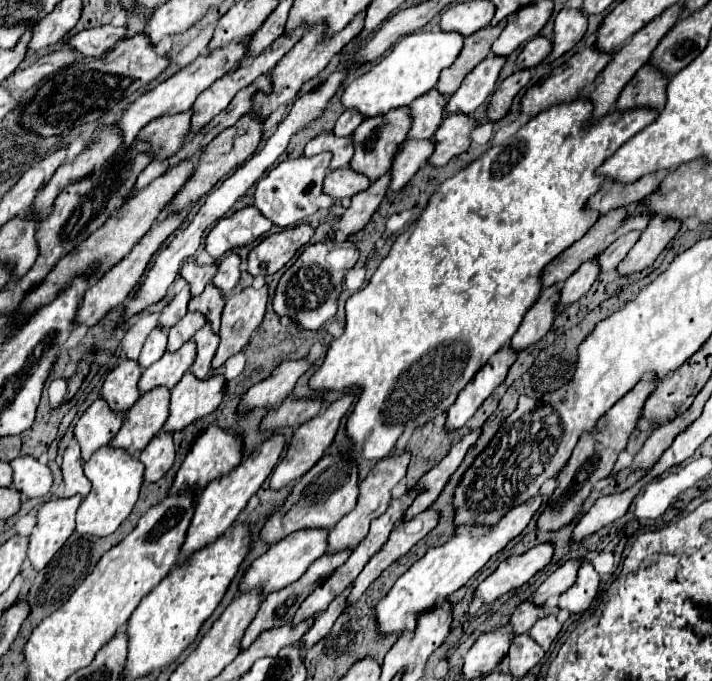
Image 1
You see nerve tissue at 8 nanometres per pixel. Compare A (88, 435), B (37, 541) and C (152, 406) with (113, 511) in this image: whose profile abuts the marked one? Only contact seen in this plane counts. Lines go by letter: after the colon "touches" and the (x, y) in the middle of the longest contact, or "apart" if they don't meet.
A: touches (95, 452)
B: touches (76, 514)
C: touches (123, 450)

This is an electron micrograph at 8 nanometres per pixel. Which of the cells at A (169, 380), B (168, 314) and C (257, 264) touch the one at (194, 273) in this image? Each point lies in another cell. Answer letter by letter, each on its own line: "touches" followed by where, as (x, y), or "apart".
A: apart
B: touches (188, 291)
C: apart

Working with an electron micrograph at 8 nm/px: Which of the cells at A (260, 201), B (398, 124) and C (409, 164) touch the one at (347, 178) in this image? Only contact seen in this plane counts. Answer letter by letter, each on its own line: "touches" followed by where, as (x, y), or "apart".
A: touches (323, 181)
B: touches (360, 173)
C: apart

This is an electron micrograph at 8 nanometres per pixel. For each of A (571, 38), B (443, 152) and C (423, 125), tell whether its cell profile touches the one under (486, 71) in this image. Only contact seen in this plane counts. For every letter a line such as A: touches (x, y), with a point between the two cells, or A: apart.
A: apart
B: touches (456, 113)
C: touches (444, 106)

